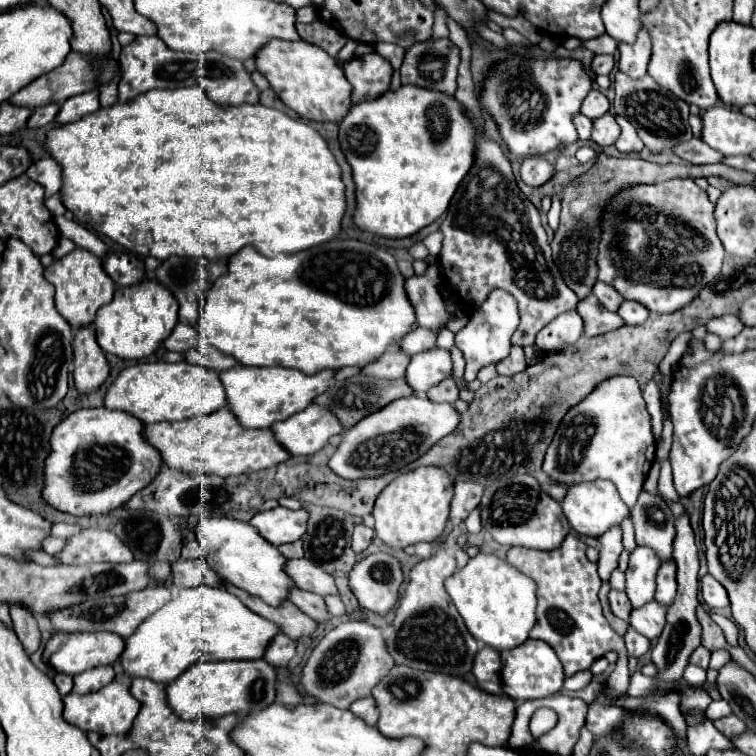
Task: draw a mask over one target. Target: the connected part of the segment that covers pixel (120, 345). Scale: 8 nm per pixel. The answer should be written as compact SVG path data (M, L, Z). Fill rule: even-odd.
M156 280L144 282L144 286L118 288L114 300L102 306L94 320L96 340L100 348L124 360L142 360L154 354L162 342L172 334L178 324L178 302L172 298L170 290L160 286Z

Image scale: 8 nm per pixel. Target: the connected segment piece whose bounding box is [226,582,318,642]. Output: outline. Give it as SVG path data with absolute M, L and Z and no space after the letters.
M226 582L226 590L232 592L234 596L238 596L240 602L246 608L250 608L252 612L256 612L258 616L262 616L262 618L266 618L270 622L276 622L280 626L280 632L288 634L296 642L300 638L304 638L304 636L312 636L316 632L316 628L318 628L318 624L312 618L308 618L302 610L298 610L290 600L284 602L284 606L280 606L280 608L272 608L272 606L264 604L260 598L250 596L248 592L236 588L236 586L232 586L228 582Z

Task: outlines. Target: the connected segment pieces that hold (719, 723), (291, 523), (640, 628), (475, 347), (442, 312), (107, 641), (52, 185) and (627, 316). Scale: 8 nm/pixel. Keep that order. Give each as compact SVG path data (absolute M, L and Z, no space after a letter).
M734 714L730 716L720 718L720 720L714 720L714 726L728 738L739 735L746 730L746 725Z
M274 508L266 512L258 512L250 524L264 536L270 544L280 546L294 540L300 540L300 536L306 530L308 512L304 508L300 510L288 510L288 508Z
M650 602L646 606L632 610L630 626L634 626L636 632L646 636L648 640L654 640L660 636L660 630L664 628L666 612L668 612L668 606L662 606L658 602Z
M498 288L492 290L492 294L488 294L488 298L480 304L480 308L470 314L468 324L460 332L456 332L456 338L454 338L456 348L462 352L466 360L466 370L464 370L466 382L472 382L480 368L488 364L496 364L510 354L510 348L512 348L510 338L518 328L518 322L520 322L520 312L518 312L516 298L510 292L498 290Z
M430 266L422 276L412 276L406 280L406 294L416 310L418 326L440 332L448 326L448 322L456 320L454 314L448 312L448 306L438 292L438 284L442 280L440 266Z
M84 632L84 634L54 634L46 648L44 648L44 662L50 664L56 672L76 676L84 670L90 670L94 666L102 664L116 664L120 654L124 650L124 640L118 634L108 634L108 632Z
M46 156L46 158L40 158L38 162L34 162L28 172L26 172L34 182L42 184L45 189L45 198L49 198L54 194L54 190L58 192L62 188L62 174L60 174L60 164Z
M626 300L620 308L618 308L618 314L624 318L626 324L642 324L648 320L650 316L650 310L644 308L640 302L632 302L632 300Z

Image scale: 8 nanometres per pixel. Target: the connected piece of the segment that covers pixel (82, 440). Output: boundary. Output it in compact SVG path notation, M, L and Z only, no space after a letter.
M86 408L76 410L68 418L64 418L50 436L50 454L44 460L44 486L42 498L54 510L72 514L72 516L92 516L92 514L108 514L120 506L124 506L138 490L148 486L152 478L158 474L162 462L160 454L148 446L140 434L142 424L130 414L108 410L108 408Z

